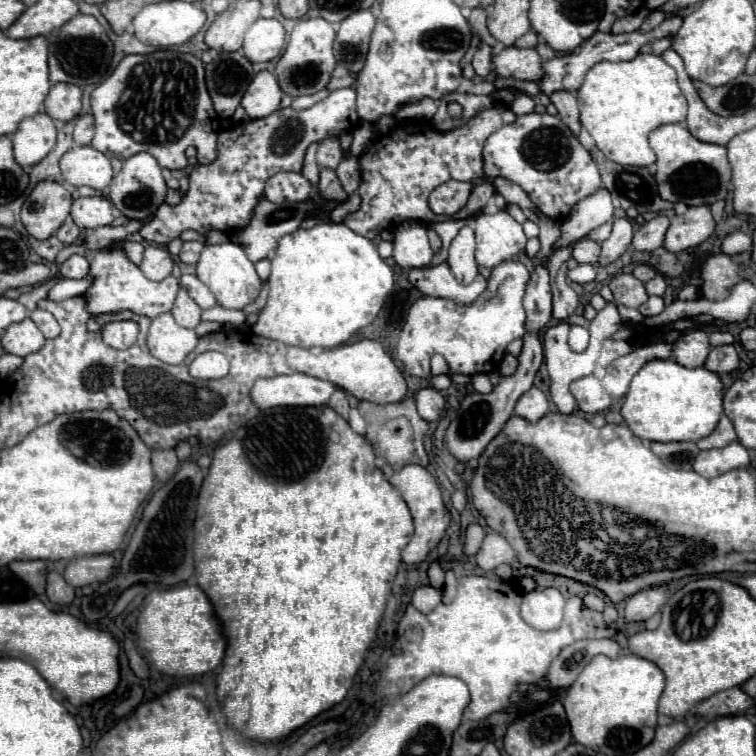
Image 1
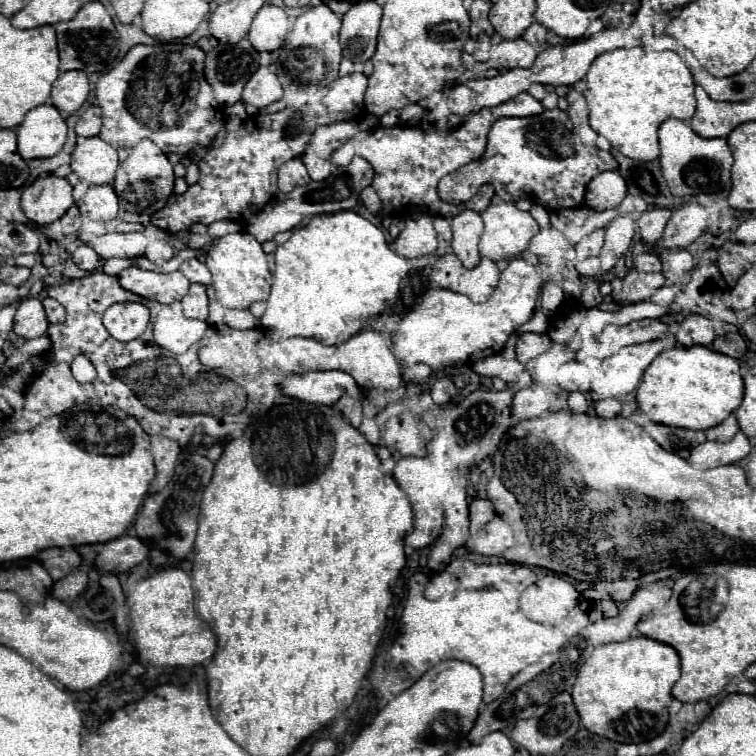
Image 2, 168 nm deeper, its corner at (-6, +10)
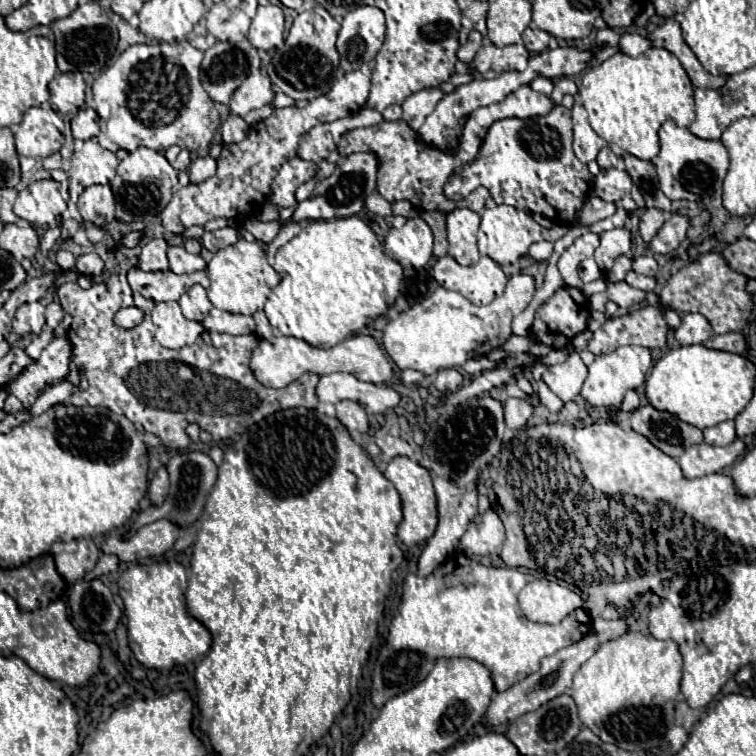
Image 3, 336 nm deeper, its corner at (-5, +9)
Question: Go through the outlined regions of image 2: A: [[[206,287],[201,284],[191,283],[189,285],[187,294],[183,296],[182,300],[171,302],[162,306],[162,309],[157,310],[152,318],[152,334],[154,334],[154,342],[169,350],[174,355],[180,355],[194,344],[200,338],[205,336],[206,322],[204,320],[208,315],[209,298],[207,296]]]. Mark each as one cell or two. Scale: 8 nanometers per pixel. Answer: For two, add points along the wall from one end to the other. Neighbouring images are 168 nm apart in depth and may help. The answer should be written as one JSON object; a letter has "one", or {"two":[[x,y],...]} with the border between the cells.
{"A":{"two":[[179,300],[185,317],[201,318],[203,320]]}}

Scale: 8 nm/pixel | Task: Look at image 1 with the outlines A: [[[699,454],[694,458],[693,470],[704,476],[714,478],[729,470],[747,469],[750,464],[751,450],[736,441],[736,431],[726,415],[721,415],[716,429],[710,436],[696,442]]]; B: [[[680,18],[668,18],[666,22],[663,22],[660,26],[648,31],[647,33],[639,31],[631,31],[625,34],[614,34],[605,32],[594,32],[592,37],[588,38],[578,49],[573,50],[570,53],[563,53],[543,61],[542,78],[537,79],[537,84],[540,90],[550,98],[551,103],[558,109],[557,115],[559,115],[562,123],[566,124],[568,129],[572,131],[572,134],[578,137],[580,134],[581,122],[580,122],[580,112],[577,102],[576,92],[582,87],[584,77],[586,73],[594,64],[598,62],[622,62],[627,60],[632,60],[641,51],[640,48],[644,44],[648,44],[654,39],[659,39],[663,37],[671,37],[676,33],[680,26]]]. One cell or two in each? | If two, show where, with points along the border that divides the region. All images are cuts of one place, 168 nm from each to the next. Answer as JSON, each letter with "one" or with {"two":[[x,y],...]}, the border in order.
{"A":{"two":[[735,441],[731,441],[722,447],[700,450]]},"B":{"two":[[575,92],[572,90],[559,90],[554,91],[548,96]]}}

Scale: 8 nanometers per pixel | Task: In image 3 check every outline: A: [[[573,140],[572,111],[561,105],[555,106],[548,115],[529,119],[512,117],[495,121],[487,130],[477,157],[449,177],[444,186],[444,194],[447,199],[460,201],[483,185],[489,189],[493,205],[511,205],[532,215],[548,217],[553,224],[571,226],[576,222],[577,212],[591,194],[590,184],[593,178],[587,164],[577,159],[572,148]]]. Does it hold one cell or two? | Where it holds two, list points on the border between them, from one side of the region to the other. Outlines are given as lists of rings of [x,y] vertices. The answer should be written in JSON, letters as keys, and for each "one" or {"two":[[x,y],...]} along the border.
{"A":"one"}

